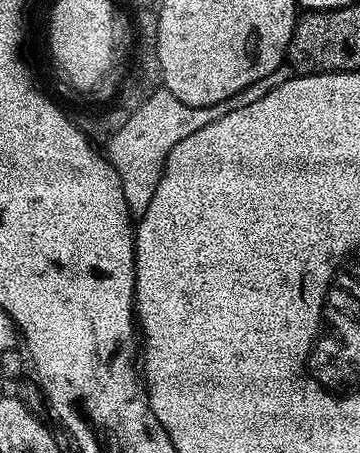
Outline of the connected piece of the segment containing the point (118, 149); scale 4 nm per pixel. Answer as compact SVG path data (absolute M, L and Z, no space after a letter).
M160 89L151 94L134 111L128 112L121 122L113 128L113 135L107 141L107 158L109 164L119 173L119 181L123 185L123 197L127 197L129 214L140 217L147 213L147 205L151 205L151 197L155 197L155 189L159 185L161 169L165 166L165 158L183 141L183 137L191 137L191 133L203 129L203 125L211 125L228 111L243 109L249 103L250 96L246 92L235 93L226 103L216 103L214 107L192 107L183 105L179 97L170 91Z

